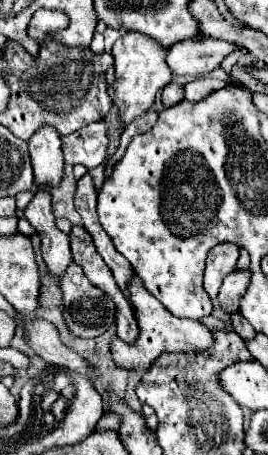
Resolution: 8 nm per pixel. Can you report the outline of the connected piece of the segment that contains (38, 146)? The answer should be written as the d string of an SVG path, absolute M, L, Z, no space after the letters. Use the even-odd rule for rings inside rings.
M49 126L29 140L29 152L37 190L51 190L63 180L63 150L59 134Z

